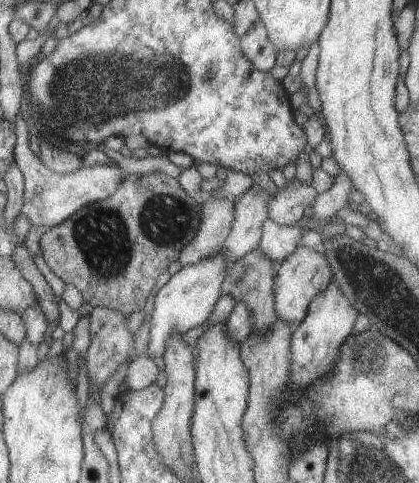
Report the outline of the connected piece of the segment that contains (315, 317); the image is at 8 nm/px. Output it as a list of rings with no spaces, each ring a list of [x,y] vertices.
[[[332,278],[328,286],[315,294],[309,302],[305,317],[293,328],[291,336],[291,355],[289,368],[289,382],[295,393],[322,373],[328,372],[335,361],[338,347],[352,332],[356,309],[351,302],[340,292],[337,282]]]

